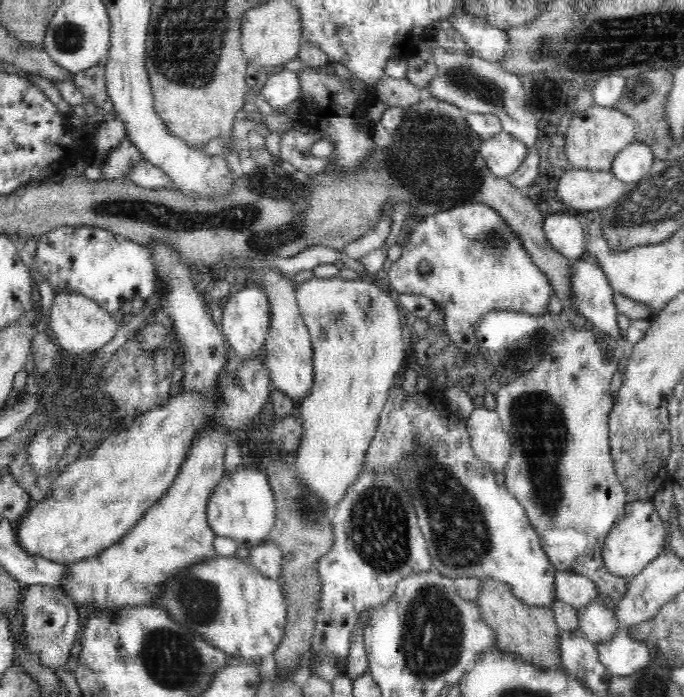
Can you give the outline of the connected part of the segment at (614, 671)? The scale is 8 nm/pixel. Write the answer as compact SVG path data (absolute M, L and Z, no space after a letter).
M620 630L612 636L612 640L597 643L596 649L598 649L600 663L608 668L613 677L642 671L652 660L646 644Z

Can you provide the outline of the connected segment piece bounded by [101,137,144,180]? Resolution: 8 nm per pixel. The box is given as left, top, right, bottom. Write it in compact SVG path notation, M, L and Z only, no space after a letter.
M124 137L101 164L103 178L105 180L126 180L130 168L140 160L144 160L144 155L140 154L138 148L134 146L134 143L128 137Z

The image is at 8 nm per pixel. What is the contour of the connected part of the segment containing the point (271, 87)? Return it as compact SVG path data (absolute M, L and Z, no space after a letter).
M284 68L280 72L267 76L261 92L266 102L278 110L301 98L299 80L300 77L296 73Z

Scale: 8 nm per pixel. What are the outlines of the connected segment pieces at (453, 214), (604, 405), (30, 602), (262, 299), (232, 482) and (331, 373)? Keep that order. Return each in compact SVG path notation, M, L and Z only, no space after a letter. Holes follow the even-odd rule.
M484 203L464 204L424 218L414 228L408 242L402 246L400 259L393 262L383 277L387 279L390 288L398 293L418 294L430 298L436 308L445 315L446 333L450 336L450 340L461 352L470 356L482 354L475 331L489 312L527 312L530 315L540 316L548 312L550 296L554 293L550 281L538 266L534 265L512 228L497 210ZM420 264L428 264L432 268L430 276L420 275L418 271Z
M564 330L564 332L556 336L554 344L549 346L546 356L538 361L538 364L531 370L522 373L516 380L512 380L510 384L506 384L504 388L498 390L494 410L499 414L499 419L502 421L504 430L511 438L511 457L508 464L504 468L505 487L518 499L518 502L524 507L525 514L530 521L534 530L538 533L541 540L542 549L546 552L546 556L550 562L557 568L558 571L566 571L571 573L578 573L584 575L590 580L593 580L597 585L597 590L612 598L613 601L619 601L624 592L626 592L627 579L624 577L617 577L608 572L604 561L602 561L602 546L607 534L613 529L613 526L618 522L625 512L626 491L618 479L614 469L614 462L610 454L610 441L608 432L608 416L613 407L613 398L610 394L610 382L612 376L616 374L618 368L618 360L606 359L602 354L602 345L598 342L597 336L591 330Z
M27 585L22 594L24 636L44 667L56 669L68 661L72 642L79 634L78 614L74 606L50 585Z
M247 284L230 295L222 304L222 333L226 342L231 345L232 352L242 359L251 359L260 355L260 348L264 346L266 335L268 335L271 322L270 301L262 287Z
M240 466L224 475L215 486L208 501L208 524L216 536L232 538L238 547L250 549L266 541L276 520L275 504L274 491L266 473Z
M361 275L358 280L349 280L339 276L330 278L313 276L295 286L295 295L312 341L314 384L310 394L299 402L298 419L302 421L302 442L296 451L294 473L298 475L300 483L308 487L308 492L318 495L324 511L332 513L347 493L347 488L364 470L365 454L374 438L389 390L408 354L404 350L402 320L398 313L398 305L378 278ZM363 292L368 296L368 308L364 308L358 302Z

